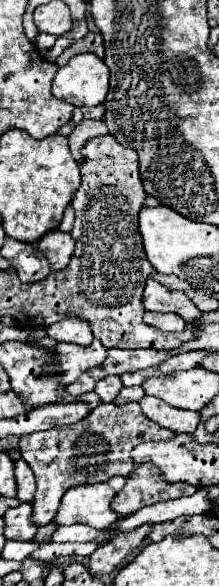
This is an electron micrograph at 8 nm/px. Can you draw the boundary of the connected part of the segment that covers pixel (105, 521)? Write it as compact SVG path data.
M107 483L71 487L63 495L63 501L53 521L57 525L85 523L95 529L105 529L119 519L119 515L111 511L113 497L115 491Z

